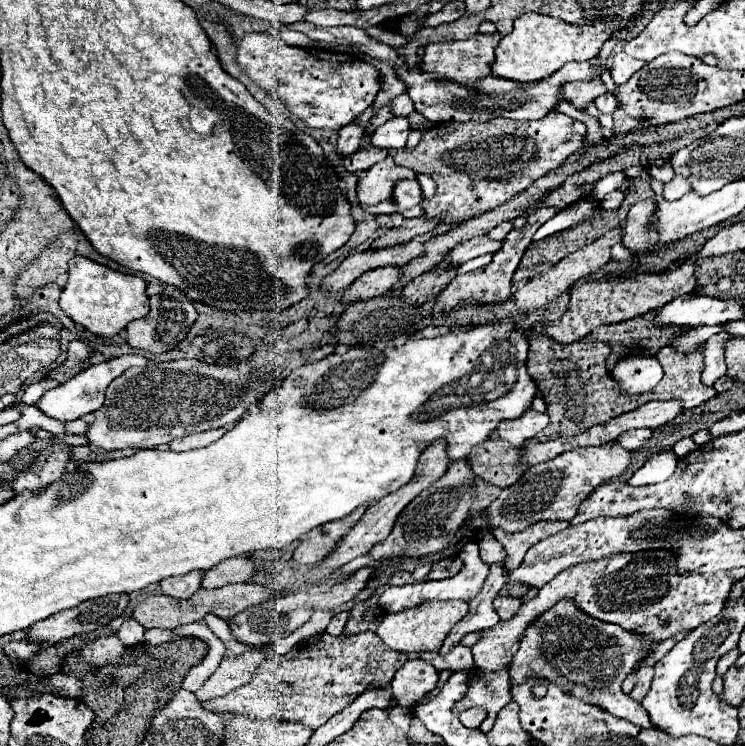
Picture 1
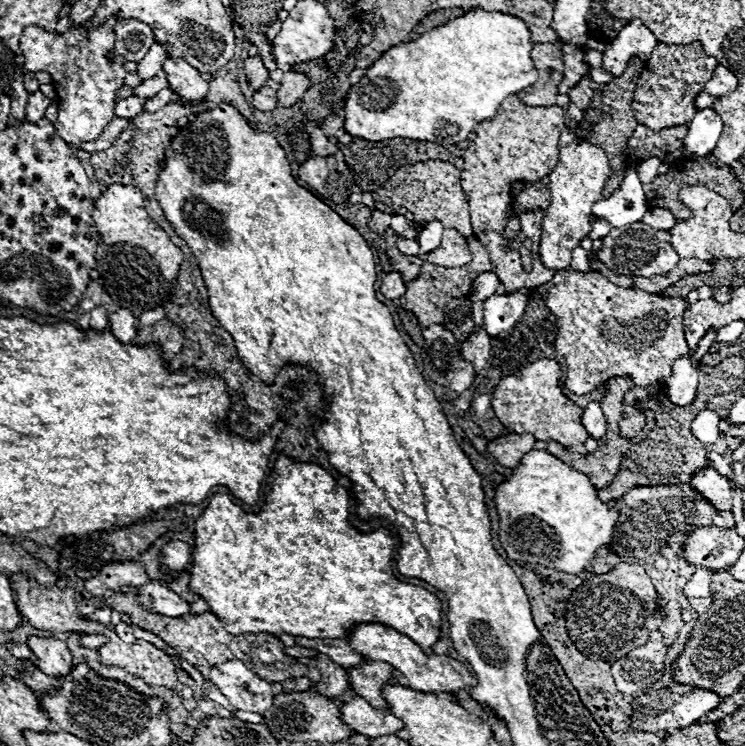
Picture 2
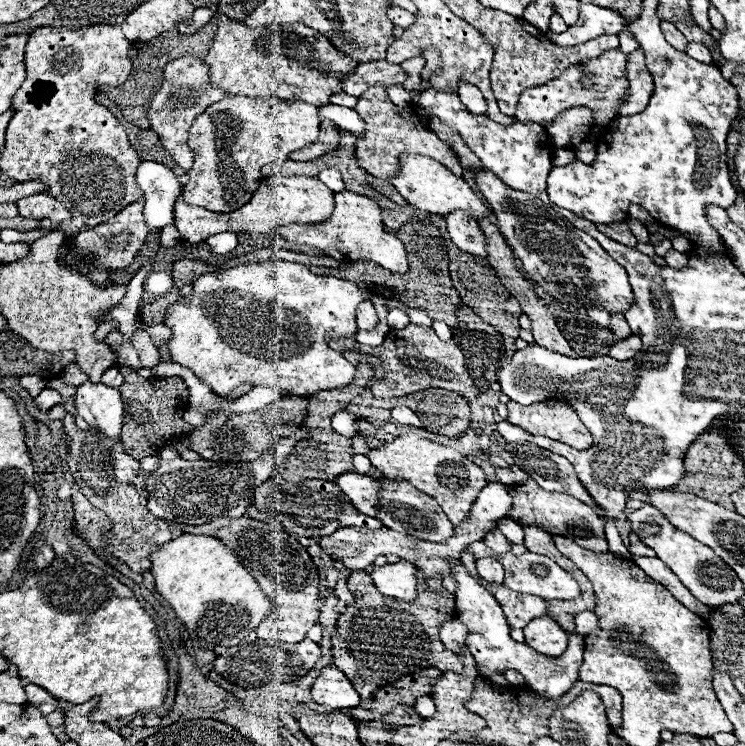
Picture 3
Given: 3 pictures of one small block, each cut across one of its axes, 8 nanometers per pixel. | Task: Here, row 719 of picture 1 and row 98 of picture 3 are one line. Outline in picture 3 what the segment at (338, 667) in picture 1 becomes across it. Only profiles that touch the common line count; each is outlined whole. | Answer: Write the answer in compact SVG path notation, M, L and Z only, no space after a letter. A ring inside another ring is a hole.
M218 16L218 32L204 62L208 64L210 82L228 96L274 96L286 102L308 102L318 108L328 106L330 96L342 92L342 78L358 66L356 60L342 54L326 36L306 24L248 28L226 16Z

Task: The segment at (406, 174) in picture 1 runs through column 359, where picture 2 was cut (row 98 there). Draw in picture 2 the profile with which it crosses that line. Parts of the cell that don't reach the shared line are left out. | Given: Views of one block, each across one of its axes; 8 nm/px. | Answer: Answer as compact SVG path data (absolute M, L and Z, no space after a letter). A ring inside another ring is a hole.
M168 58L162 70L166 72L170 88L182 100L200 100L208 92L208 82L184 58Z

